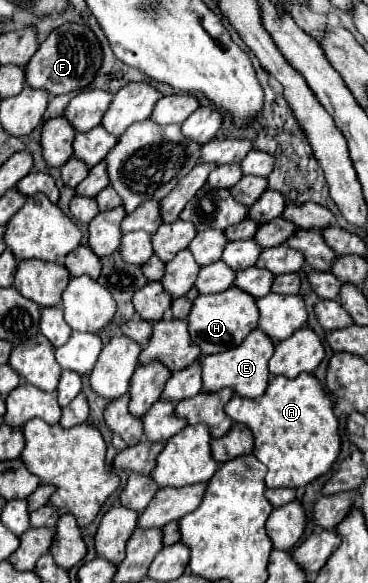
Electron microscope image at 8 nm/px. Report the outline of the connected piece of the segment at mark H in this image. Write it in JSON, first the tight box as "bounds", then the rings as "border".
{"bounds":[189,286,259,354],"border":[[[231,286],[217,294],[207,296],[201,294],[193,302],[189,314],[189,332],[191,338],[195,338],[195,344],[201,346],[203,354],[219,354],[239,346],[245,340],[245,336],[257,328],[257,322],[259,322],[259,308],[255,304],[255,298],[251,298],[251,294],[243,292],[241,288]]]}

